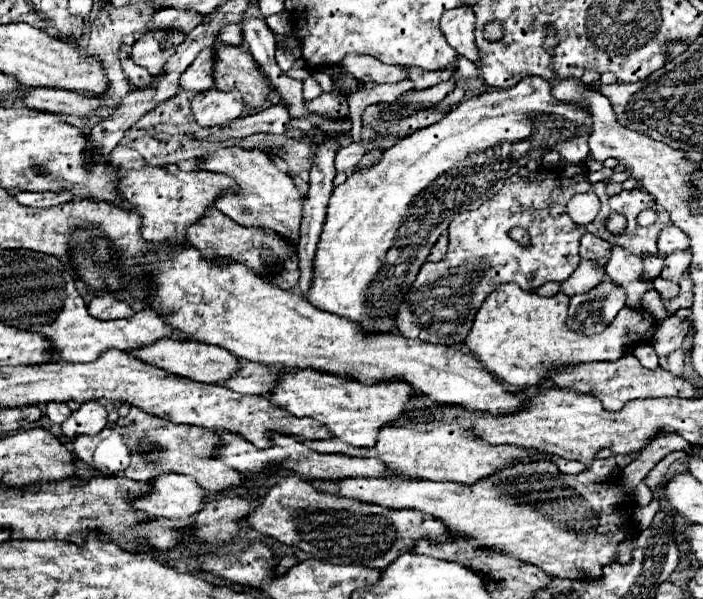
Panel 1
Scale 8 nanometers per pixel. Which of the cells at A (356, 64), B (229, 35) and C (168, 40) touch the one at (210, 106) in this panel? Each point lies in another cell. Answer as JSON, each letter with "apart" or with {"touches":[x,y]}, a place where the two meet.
{"A":"apart","B":"apart","C":"apart"}

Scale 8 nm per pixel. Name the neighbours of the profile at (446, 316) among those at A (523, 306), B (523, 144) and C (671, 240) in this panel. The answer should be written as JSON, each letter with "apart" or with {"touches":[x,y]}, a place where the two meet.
{"A":{"touches":[486,296]},"B":{"touches":[486,200]},"C":{"touches":[659,233]}}

